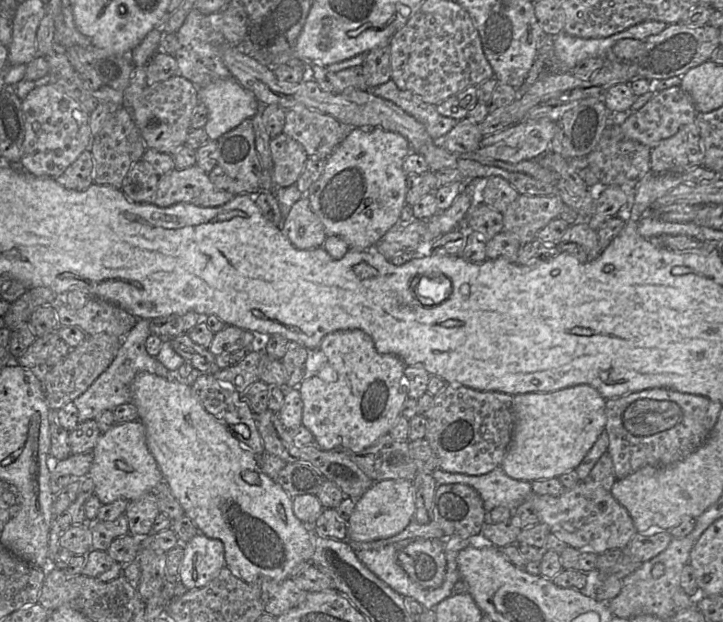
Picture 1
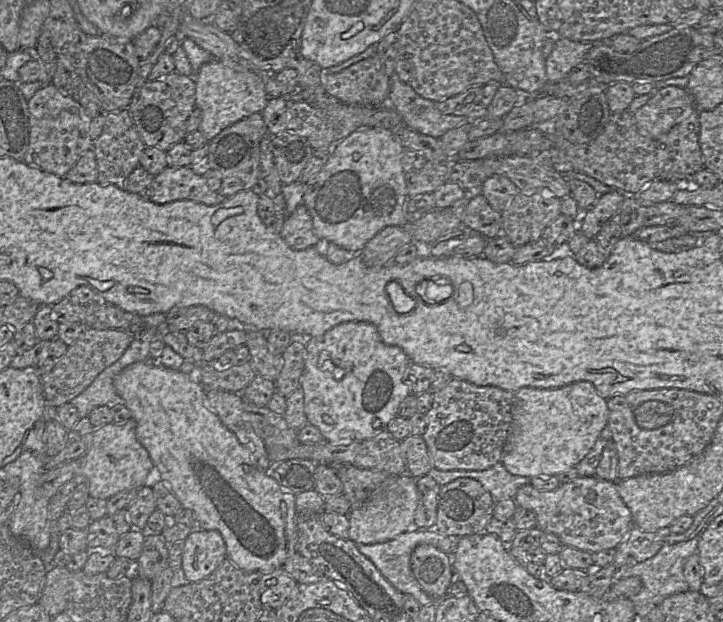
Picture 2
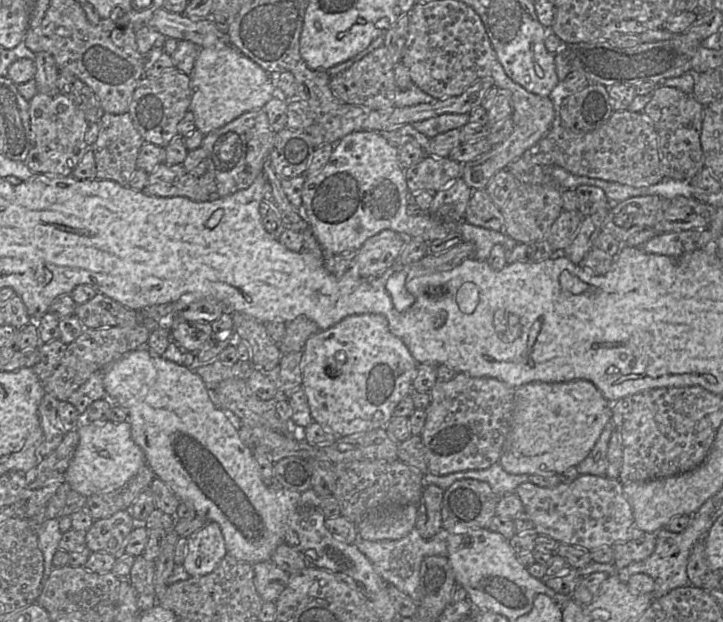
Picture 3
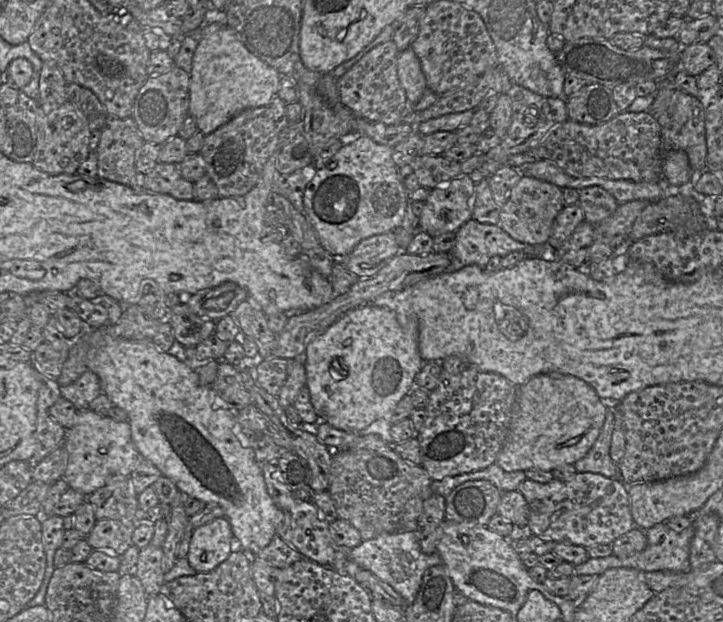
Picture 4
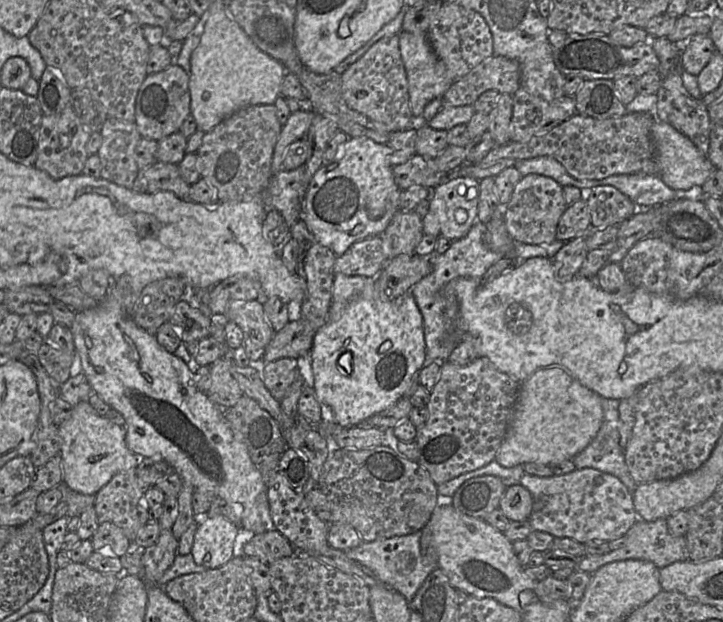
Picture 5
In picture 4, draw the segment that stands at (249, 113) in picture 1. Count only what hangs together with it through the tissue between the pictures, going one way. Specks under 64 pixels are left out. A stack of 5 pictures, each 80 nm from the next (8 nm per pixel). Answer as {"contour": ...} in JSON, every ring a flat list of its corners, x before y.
{"contour":[[207,21,203,25,192,58,189,84,189,114,194,118,198,130,206,136,246,109,269,106,272,99,278,96,281,74,250,53,235,32,224,22]]}

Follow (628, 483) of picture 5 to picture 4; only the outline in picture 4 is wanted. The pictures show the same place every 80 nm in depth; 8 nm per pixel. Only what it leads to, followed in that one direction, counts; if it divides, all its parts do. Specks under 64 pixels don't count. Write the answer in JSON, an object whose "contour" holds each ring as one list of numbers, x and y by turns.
{"contour":[[608,408,604,425,597,440,589,452,582,459,574,463,577,472,598,473,608,478,620,479,620,467,613,462,610,456,614,425,614,411,613,409]]}

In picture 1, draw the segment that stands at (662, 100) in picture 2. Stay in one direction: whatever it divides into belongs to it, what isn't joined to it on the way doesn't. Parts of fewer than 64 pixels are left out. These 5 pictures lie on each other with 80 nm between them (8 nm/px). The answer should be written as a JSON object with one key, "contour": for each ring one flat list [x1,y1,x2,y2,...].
{"contour":[[673,86,656,92,640,109,627,113,619,118,619,124,624,136,650,148,661,140,675,135,678,130,695,120,697,111,690,95,680,86]]}

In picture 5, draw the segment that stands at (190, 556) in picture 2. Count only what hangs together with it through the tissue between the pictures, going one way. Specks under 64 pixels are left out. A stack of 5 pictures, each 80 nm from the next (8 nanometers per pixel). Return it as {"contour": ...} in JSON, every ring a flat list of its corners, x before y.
{"contour":[[205,515,199,518,191,555,196,564,215,569,234,556,240,555,242,531,222,515]]}

